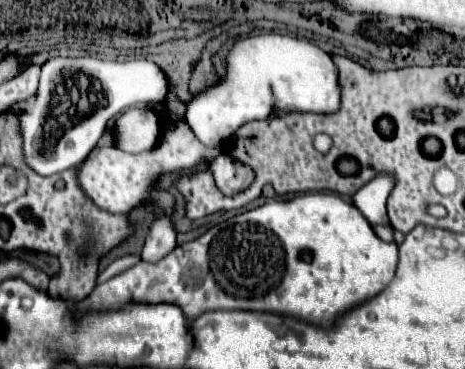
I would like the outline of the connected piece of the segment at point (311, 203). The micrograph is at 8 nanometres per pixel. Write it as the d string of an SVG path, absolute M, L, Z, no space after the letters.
M311 192L311 194L301 194L293 200L269 200L263 206L255 208L255 210L247 210L235 218L229 218L227 222L221 222L213 228L209 228L203 236L199 236L193 242L187 242L183 246L175 246L175 250L171 254L167 254L165 258L161 258L159 262L145 262L141 260L139 264L135 264L133 268L113 276L111 280L99 284L85 300L79 302L77 312L85 312L85 310L117 310L123 308L127 302L173 302L177 306L183 308L187 318L195 318L207 310L265 310L265 312L275 312L275 314L285 314L285 316L293 316L311 324L319 324L319 326L331 326L339 314L347 312L351 306L357 306L365 300L369 300L371 296L375 296L377 292L381 292L393 278L395 274L395 266L397 266L397 244L389 244L383 242L371 228L371 224L367 222L367 218L351 204L347 202L343 196L339 194L331 194L331 192Z

